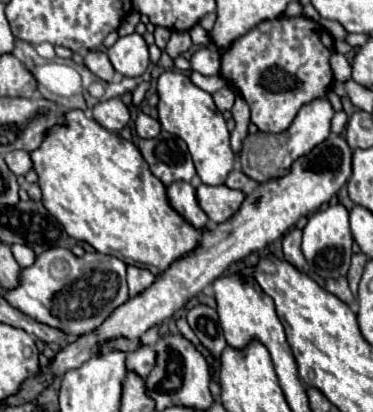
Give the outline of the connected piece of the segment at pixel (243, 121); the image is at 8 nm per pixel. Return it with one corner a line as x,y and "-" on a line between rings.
240,95
236,97
236,103
232,107
232,117
236,121
236,129
232,133
232,149
234,149
234,153
238,153
242,147
242,139
246,137
248,125
250,125
250,107
246,105
246,101

